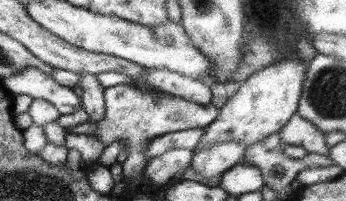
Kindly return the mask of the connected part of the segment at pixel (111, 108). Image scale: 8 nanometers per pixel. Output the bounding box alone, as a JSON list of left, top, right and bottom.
[66,84,219,180]

